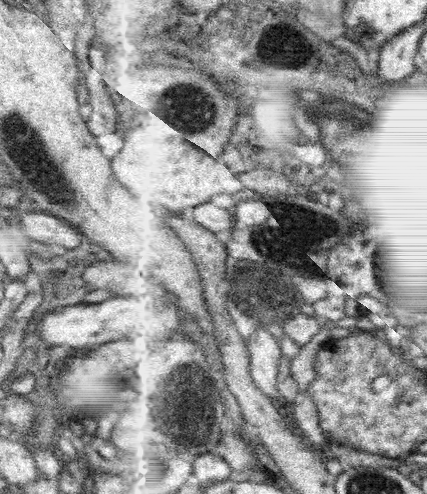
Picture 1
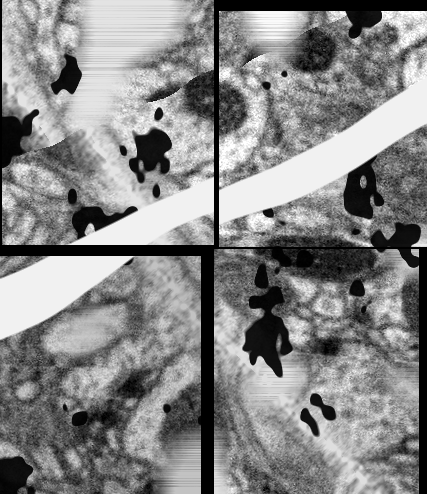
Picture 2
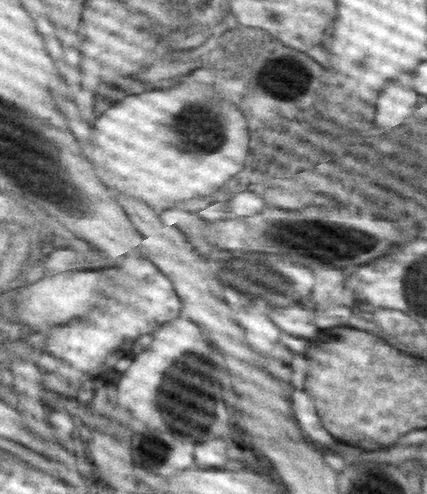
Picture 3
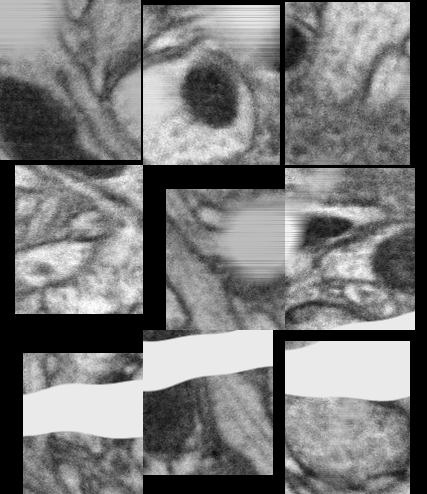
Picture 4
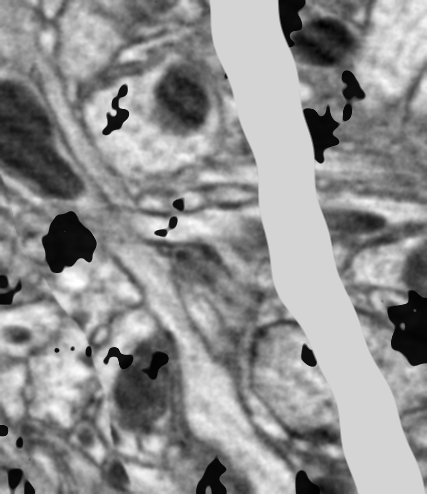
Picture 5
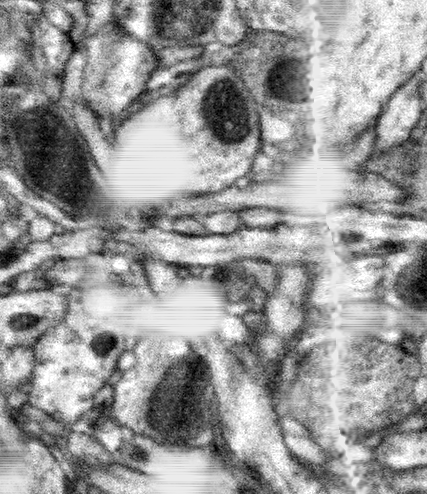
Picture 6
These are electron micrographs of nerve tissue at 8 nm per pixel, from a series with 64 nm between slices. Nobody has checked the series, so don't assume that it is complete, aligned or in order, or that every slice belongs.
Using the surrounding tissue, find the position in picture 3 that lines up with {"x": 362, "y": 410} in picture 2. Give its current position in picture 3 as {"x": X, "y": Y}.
{"x": 365, "y": 400}

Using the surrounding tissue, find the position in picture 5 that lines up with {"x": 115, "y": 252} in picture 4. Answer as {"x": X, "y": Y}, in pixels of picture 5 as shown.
{"x": 76, "y": 276}

